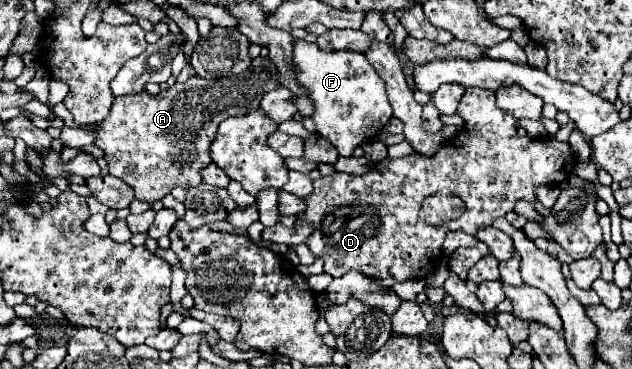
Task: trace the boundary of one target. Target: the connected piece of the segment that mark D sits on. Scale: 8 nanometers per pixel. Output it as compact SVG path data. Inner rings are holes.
M466 89L458 115L466 121L466 129L458 133L458 143L444 145L434 157L422 157L418 153L390 159L390 169L380 169L378 165L360 177L350 173L334 173L330 177L320 177L314 181L314 191L306 197L306 211L298 215L296 225L310 225L316 231L310 235L306 245L324 261L324 271L332 277L340 277L352 269L364 275L376 275L382 287L392 287L408 279L426 279L430 271L438 267L442 241L446 231L462 229L468 235L476 235L478 227L488 227L496 217L504 217L512 211L514 201L524 199L532 203L536 199L534 189L538 185L558 185L566 179L566 165L570 171L574 165L574 155L568 143L558 141L552 135L530 139L516 135L516 119L498 109L494 103L494 91L486 89ZM448 191L460 203L440 203L438 193Z

